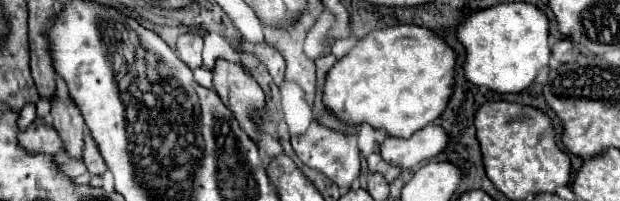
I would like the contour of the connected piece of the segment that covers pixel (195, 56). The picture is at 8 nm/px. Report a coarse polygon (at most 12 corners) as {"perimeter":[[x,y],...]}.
{"perimeter":[[182,34],[176,56],[188,68],[202,64],[202,38]]}

